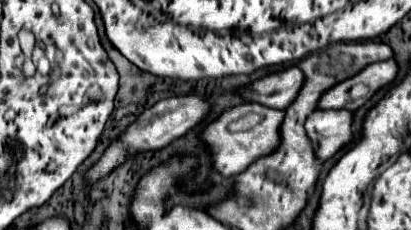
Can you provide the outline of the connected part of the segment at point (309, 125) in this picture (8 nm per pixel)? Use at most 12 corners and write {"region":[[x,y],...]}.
{"region":[[321,109],[305,129],[317,157],[329,159],[353,141],[349,109]]}

